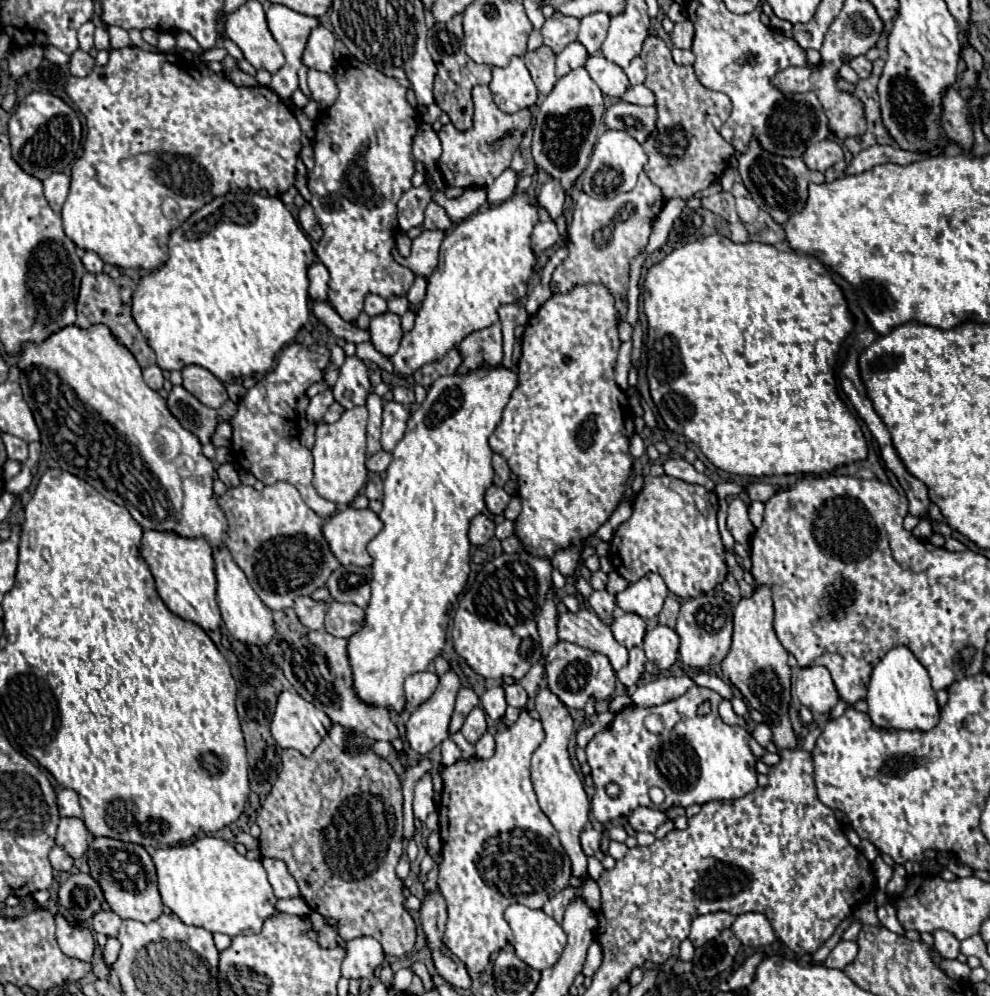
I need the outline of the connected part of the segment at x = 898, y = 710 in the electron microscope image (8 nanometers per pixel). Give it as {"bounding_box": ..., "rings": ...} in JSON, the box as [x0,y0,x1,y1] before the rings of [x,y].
{"bounding_box":[867,647,939,731],"rings":[[[907,647],[891,649],[873,669],[867,687],[869,717],[877,727],[903,731],[929,731],[939,721],[939,705],[925,667]]]}

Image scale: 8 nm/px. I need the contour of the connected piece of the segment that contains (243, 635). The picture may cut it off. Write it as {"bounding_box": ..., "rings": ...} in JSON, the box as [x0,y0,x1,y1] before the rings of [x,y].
{"bounding_box":[213,547,275,645],"rings":[[[225,547],[215,551],[213,557],[215,557],[215,575],[217,575],[217,603],[219,603],[225,627],[241,643],[247,643],[247,645],[269,645],[273,635],[275,635],[271,609],[263,605],[259,595],[249,585],[245,573],[237,567],[237,563],[233,561],[233,557],[229,555],[229,551]]]}

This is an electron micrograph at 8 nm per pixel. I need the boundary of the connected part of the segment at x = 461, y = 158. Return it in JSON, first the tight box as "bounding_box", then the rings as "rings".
{"bounding_box":[437,85,531,189],"rings":[[[477,85],[473,89],[473,103],[475,103],[475,117],[473,127],[469,131],[457,131],[451,123],[443,125],[439,131],[439,139],[443,145],[443,153],[437,161],[437,169],[443,175],[447,187],[461,187],[461,189],[475,189],[475,187],[489,187],[511,163],[515,149],[523,139],[523,131],[531,127],[531,111],[521,109],[513,115],[501,113],[497,109],[491,91],[485,85]]]}

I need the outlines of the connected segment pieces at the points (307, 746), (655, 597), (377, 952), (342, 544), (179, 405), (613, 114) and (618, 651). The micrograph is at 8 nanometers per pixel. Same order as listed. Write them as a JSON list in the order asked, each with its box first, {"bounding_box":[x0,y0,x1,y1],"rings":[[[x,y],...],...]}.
[{"bounding_box":[271,691,331,757],"rings":[[[283,691],[279,695],[271,721],[271,735],[283,749],[291,747],[309,757],[323,739],[317,727],[325,727],[325,736],[331,727],[331,721],[323,711],[315,709],[313,703],[297,693]]]},{"bounding_box":[617,573,667,619],"rings":[[[649,573],[637,583],[631,583],[625,591],[617,593],[617,605],[627,613],[637,613],[643,619],[659,615],[667,597],[667,585],[657,573]]]},{"bounding_box":[341,937,385,979],"rings":[[[359,937],[347,943],[347,955],[341,965],[345,979],[369,979],[385,961],[381,943],[373,937]]]},{"bounding_box":[323,507,381,567],"rings":[[[347,507],[335,513],[325,525],[323,535],[341,565],[371,567],[373,557],[367,553],[367,543],[381,531],[381,519],[371,509]]]},{"bounding_box":[167,387,219,443],"rings":[[[173,387],[173,391],[167,397],[167,405],[169,411],[183,423],[183,427],[197,435],[201,443],[207,443],[211,439],[219,421],[215,409],[203,405],[183,387]]]},{"bounding_box":[603,101,657,143],"rings":[[[617,101],[605,111],[603,119],[609,129],[625,131],[633,139],[643,143],[649,137],[649,133],[653,133],[653,129],[657,127],[657,109]]]},{"bounding_box":[557,609,627,671],"rings":[[[581,609],[577,613],[559,613],[557,635],[563,641],[607,655],[615,671],[627,665],[627,649],[613,639],[611,629],[607,629],[589,609]]]}]

